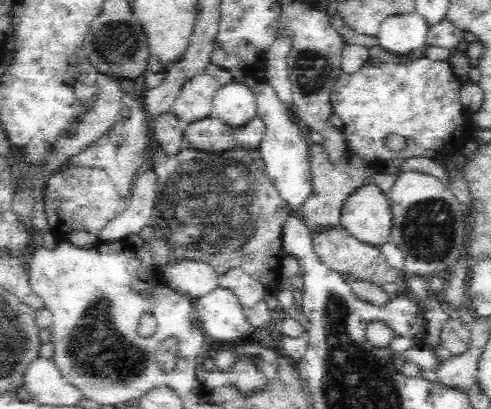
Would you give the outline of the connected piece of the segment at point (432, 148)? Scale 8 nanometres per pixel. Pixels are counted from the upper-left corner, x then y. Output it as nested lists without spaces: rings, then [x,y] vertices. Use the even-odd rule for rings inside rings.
[[[417,59],[407,65],[365,63],[359,73],[341,75],[333,89],[331,103],[335,115],[343,121],[345,145],[353,157],[367,163],[457,153],[467,141],[467,121],[461,111],[461,83],[449,61]],[[389,135],[405,137],[403,151],[389,151],[385,141]]]

